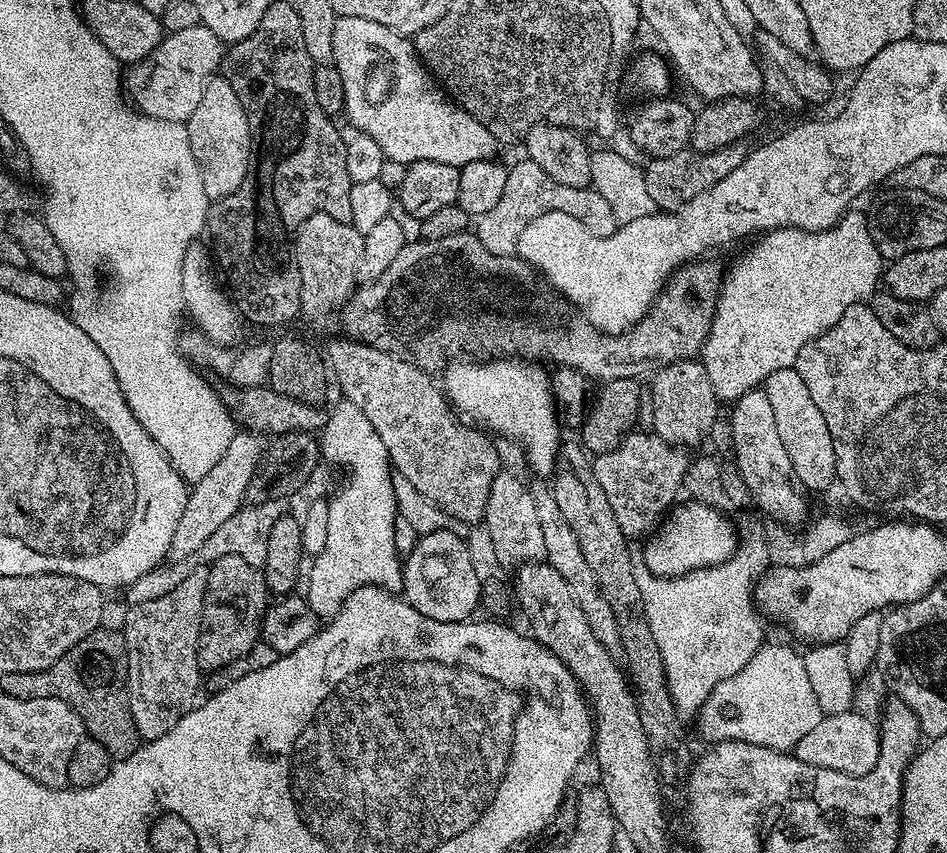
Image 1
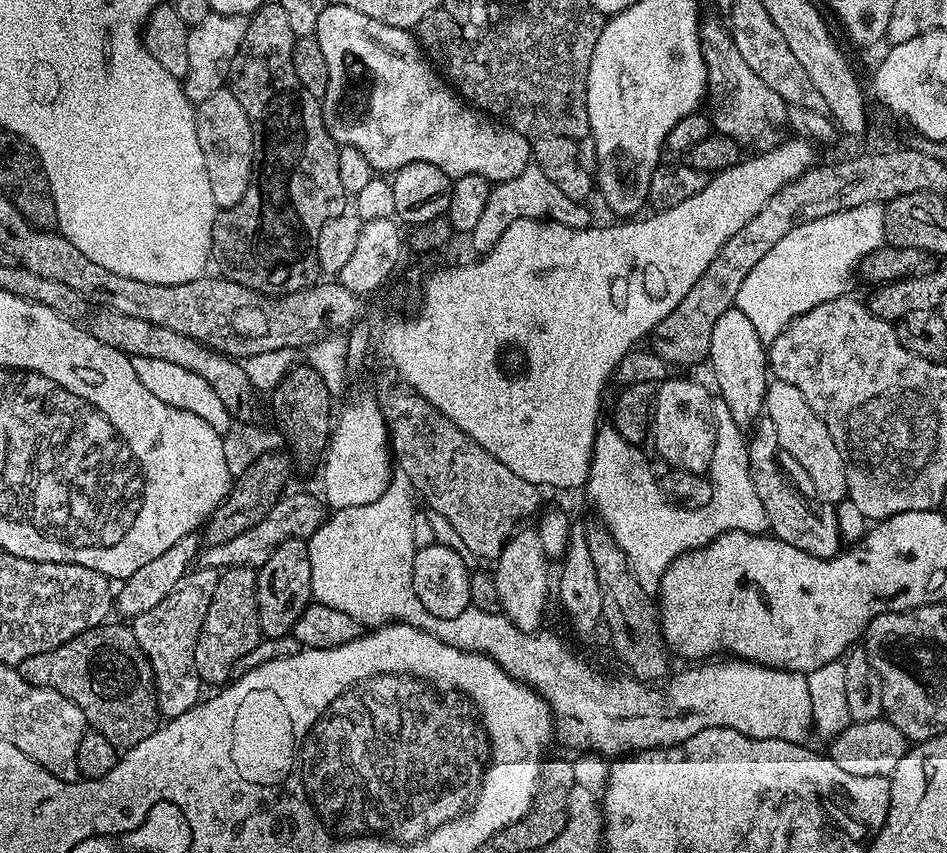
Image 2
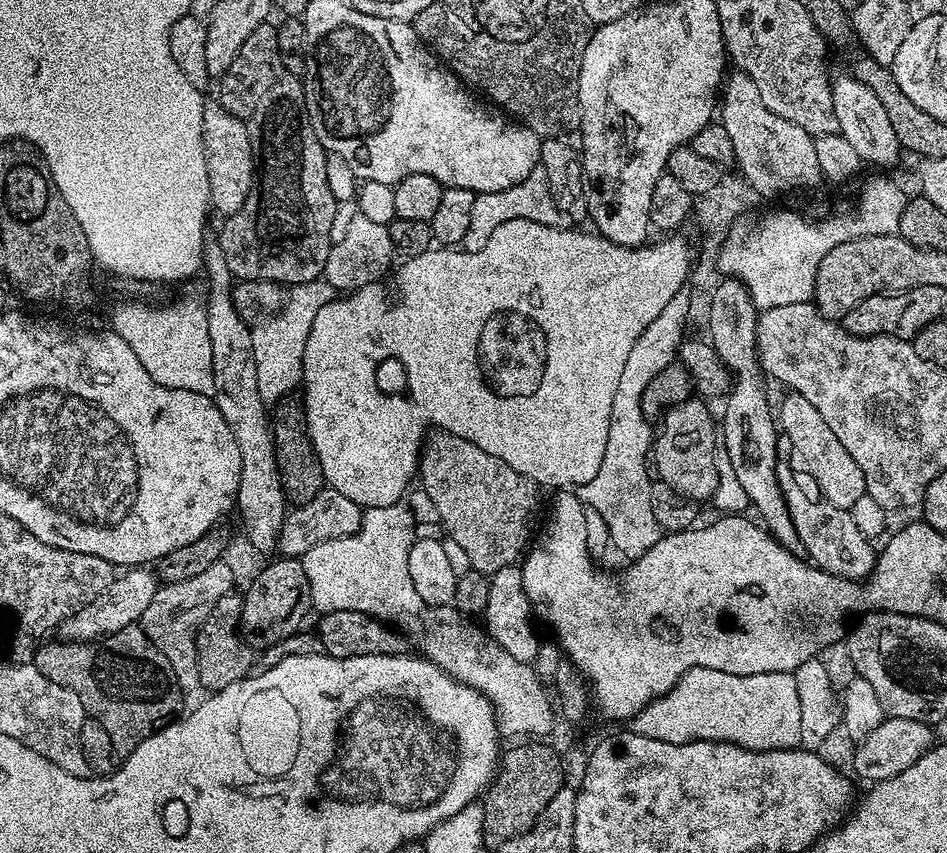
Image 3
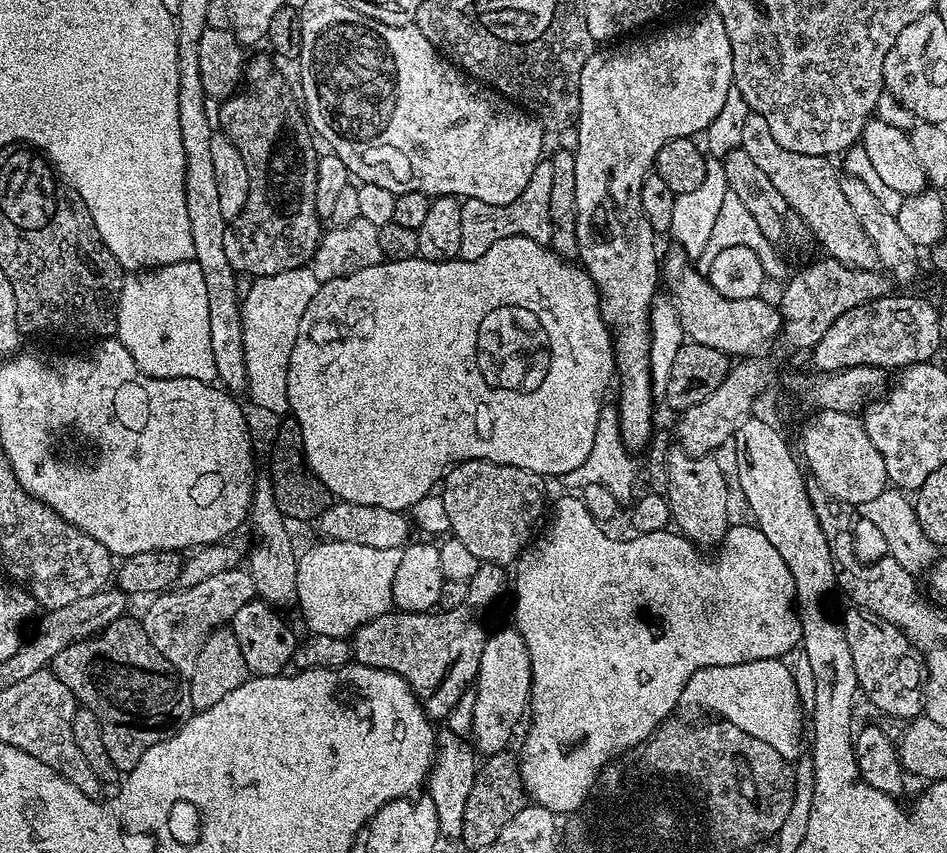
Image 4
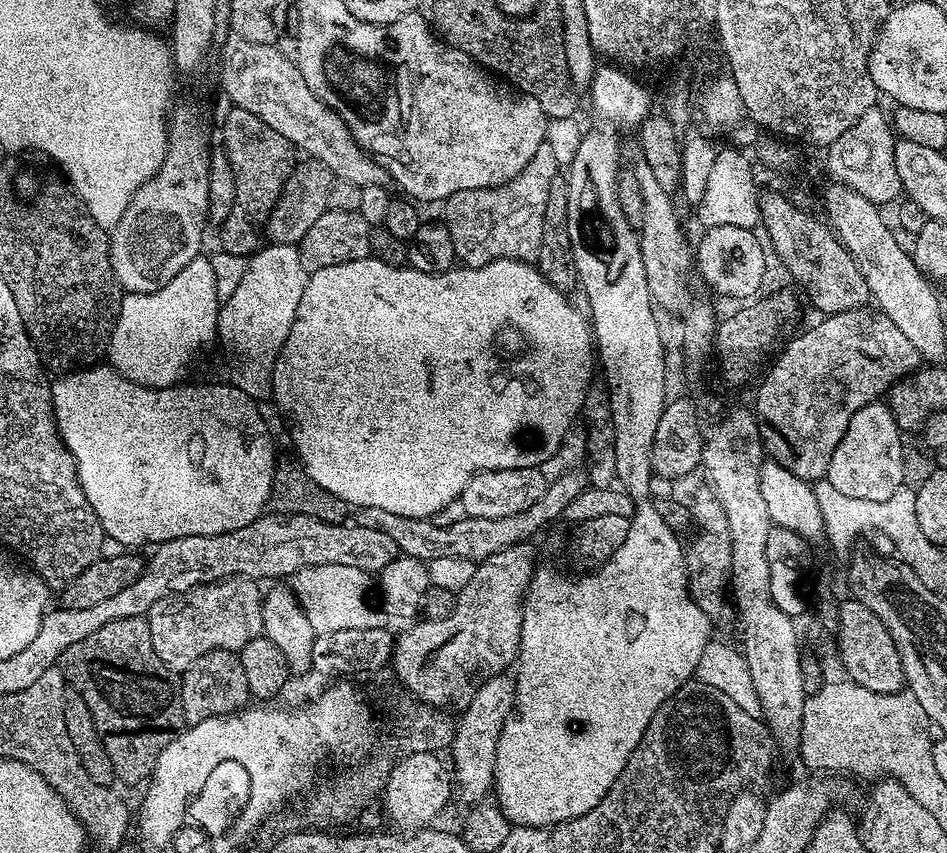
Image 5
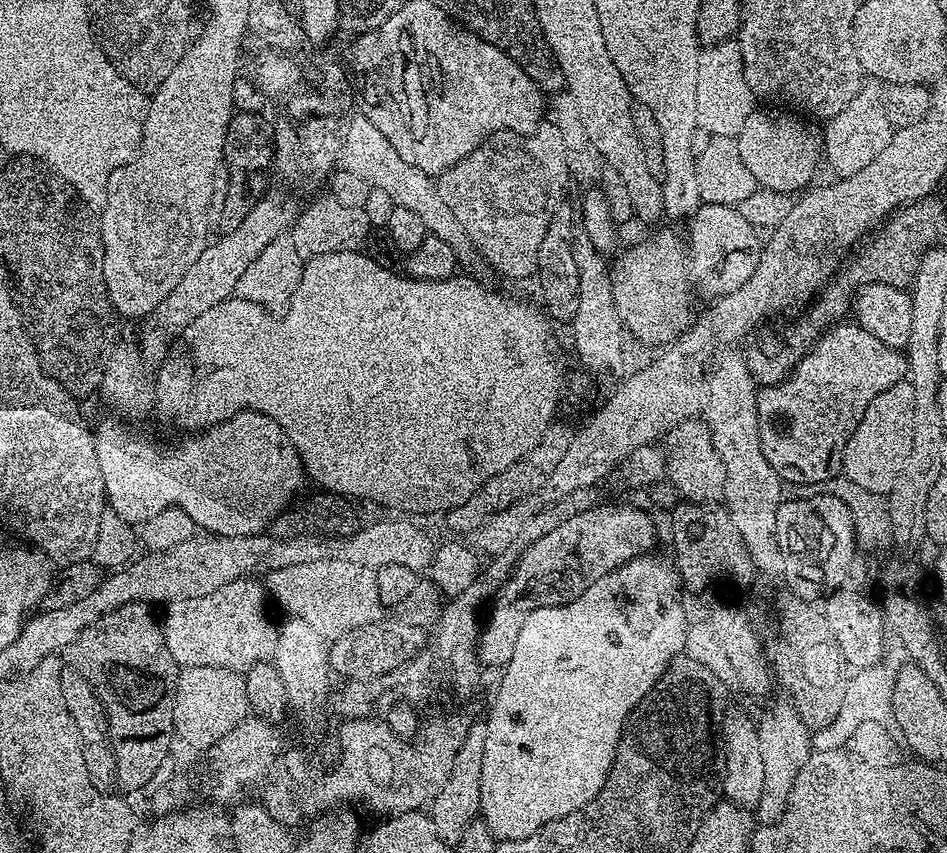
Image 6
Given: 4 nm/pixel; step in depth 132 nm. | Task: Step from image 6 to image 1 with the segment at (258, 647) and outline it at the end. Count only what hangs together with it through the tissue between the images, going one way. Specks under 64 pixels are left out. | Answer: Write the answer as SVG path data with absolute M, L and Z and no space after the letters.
M198 567L188 577L182 578L174 590L162 594L162 598L150 598L150 602L131 605L124 616L122 635L128 651L128 705L141 741L162 738L162 734L177 728L181 718L192 711L197 703L196 691L202 688L202 673L198 666L198 634L202 626L207 581L207 567Z

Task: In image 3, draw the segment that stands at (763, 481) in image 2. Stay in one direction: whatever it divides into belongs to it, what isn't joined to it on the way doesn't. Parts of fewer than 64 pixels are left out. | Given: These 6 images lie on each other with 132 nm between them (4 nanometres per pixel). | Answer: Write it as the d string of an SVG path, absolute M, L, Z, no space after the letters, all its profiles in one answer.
M781 471L779 478L780 488L784 492L784 502L790 512L791 524L800 539L803 555L832 578L841 576L844 580L860 582L871 576L878 552L875 547L872 549L873 541L859 530L851 511L834 506L823 498L811 500L796 485L796 476L792 472Z

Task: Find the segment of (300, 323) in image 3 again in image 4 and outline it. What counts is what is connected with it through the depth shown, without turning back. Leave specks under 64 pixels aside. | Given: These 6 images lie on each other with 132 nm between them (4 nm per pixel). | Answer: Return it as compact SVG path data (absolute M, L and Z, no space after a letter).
M311 267L282 270L282 274L257 276L242 296L242 346L246 358L247 399L250 398L264 412L280 418L288 412L286 378L290 358L294 354L294 342L298 338L298 325L306 306L318 294L321 281L314 278Z

